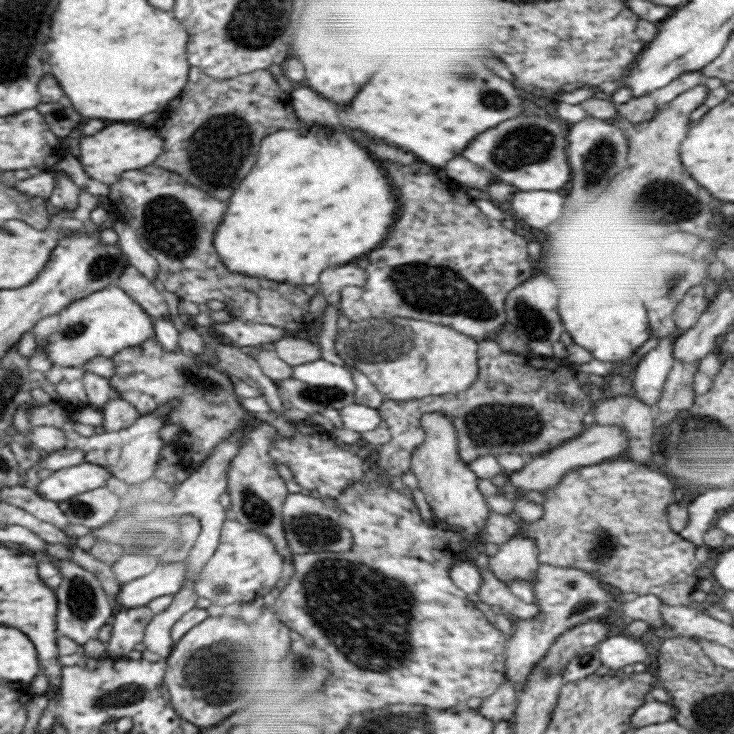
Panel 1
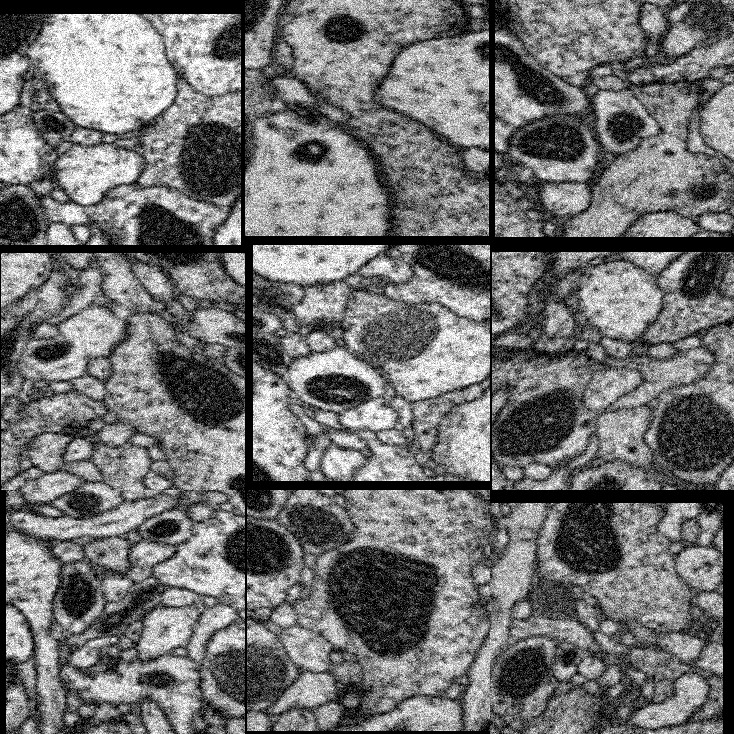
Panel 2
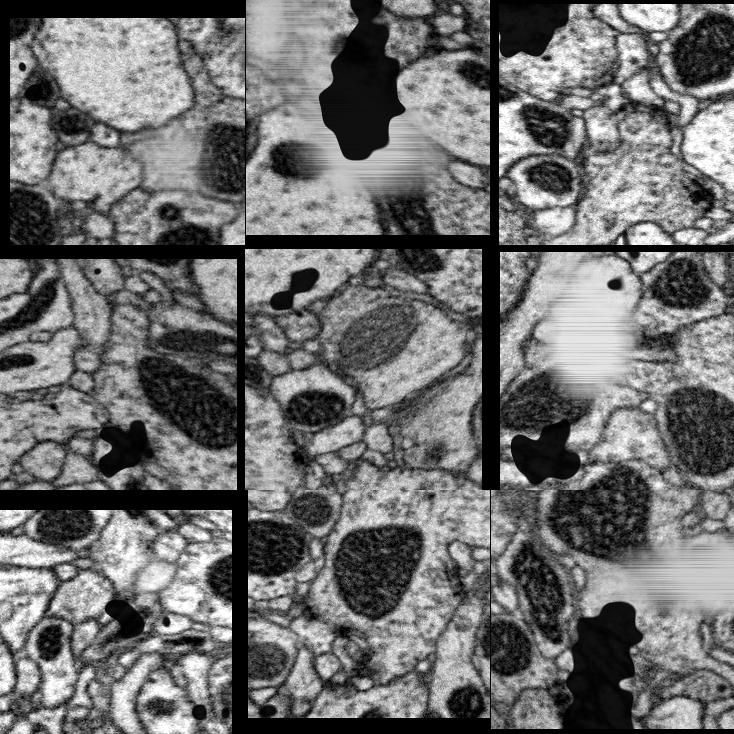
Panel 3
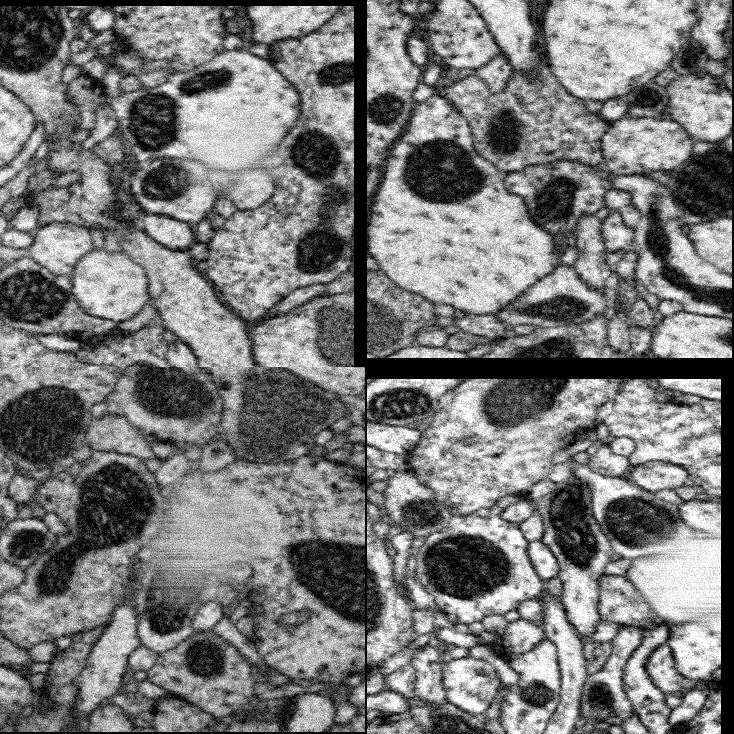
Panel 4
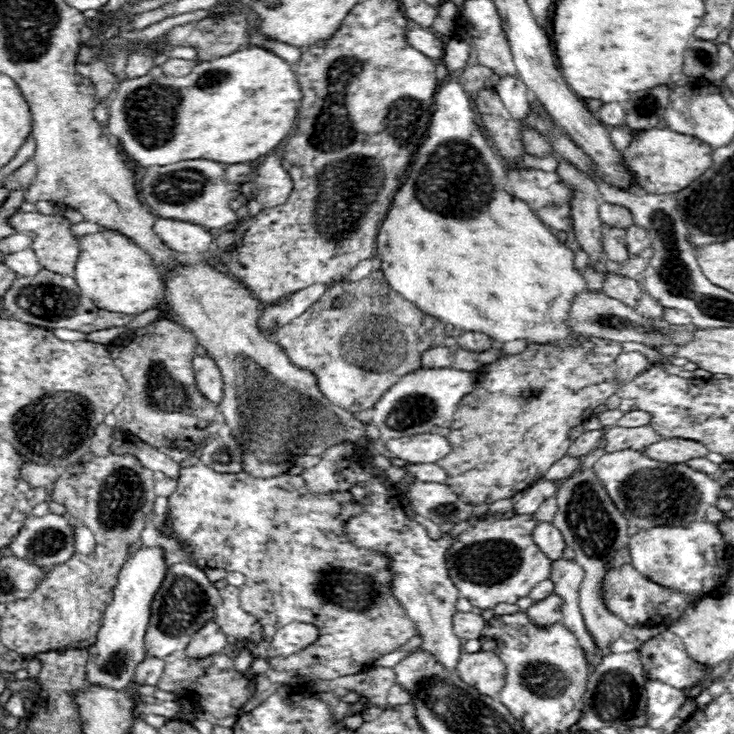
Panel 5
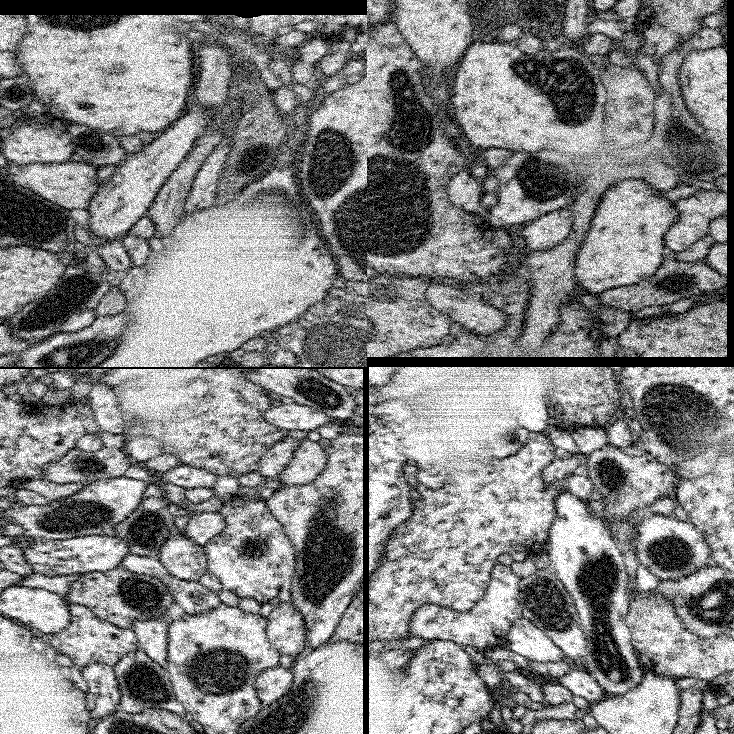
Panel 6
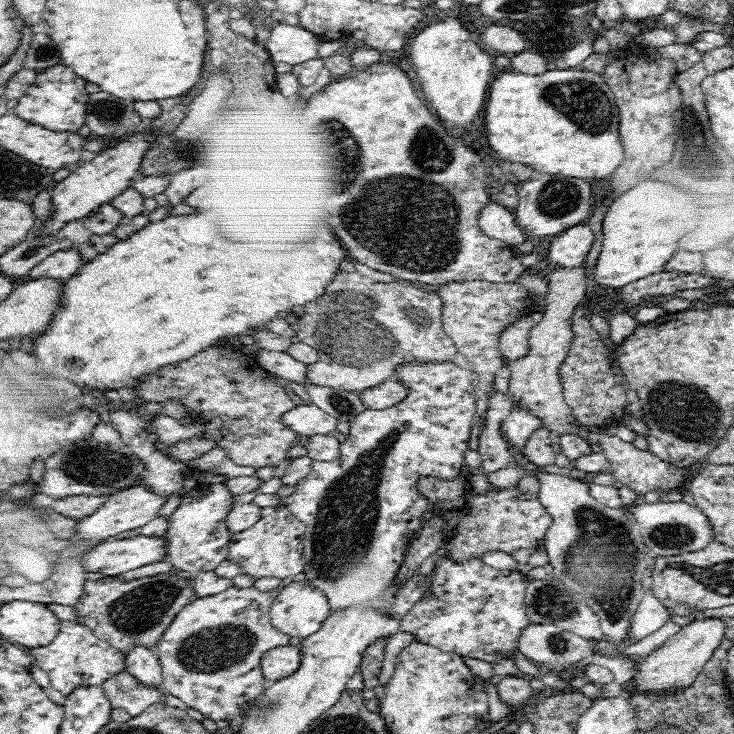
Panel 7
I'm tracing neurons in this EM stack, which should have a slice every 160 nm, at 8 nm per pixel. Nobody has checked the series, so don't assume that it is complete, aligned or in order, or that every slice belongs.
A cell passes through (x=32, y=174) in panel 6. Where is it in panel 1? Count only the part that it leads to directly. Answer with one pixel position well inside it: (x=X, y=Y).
(x=120, y=148)

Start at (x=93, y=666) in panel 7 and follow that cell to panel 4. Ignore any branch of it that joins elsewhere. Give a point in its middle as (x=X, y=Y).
(x=660, y=666)

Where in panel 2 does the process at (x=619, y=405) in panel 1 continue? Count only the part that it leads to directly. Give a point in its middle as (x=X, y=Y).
(x=620, y=435)

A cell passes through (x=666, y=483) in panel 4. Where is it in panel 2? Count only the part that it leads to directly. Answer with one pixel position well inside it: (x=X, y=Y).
(x=46, y=454)

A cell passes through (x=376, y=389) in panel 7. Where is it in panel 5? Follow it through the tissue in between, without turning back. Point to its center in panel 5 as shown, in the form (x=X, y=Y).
(x=275, y=414)

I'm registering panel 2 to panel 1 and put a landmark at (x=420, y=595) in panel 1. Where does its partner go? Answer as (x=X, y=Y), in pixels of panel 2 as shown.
(x=429, y=585)

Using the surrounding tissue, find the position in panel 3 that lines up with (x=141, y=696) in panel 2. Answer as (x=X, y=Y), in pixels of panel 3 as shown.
(x=115, y=730)

